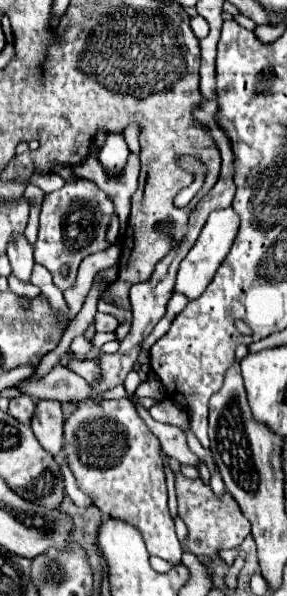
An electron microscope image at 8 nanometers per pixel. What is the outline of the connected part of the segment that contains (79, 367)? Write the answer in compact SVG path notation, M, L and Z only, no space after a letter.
M73 360L69 362L69 368L79 374L81 378L85 378L89 384L93 384L95 380L99 380L99 374L97 374L97 362L79 362L79 360Z

